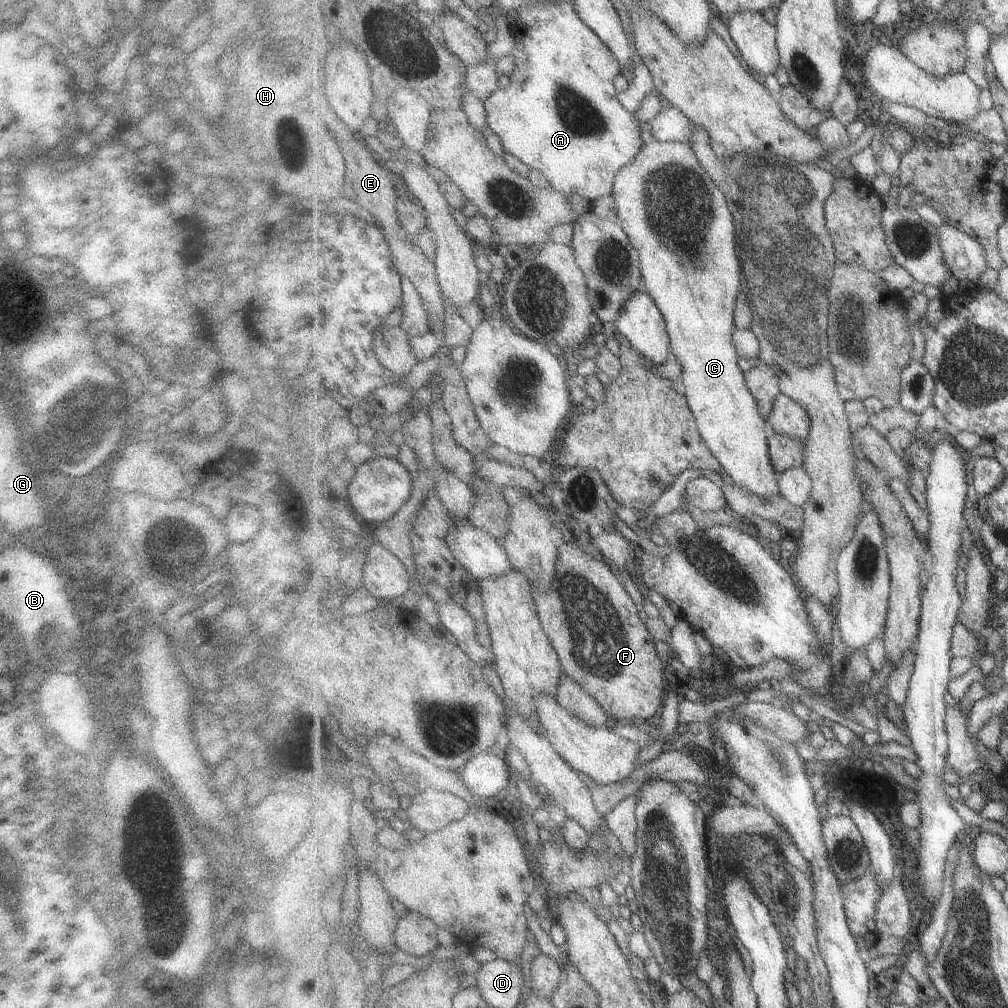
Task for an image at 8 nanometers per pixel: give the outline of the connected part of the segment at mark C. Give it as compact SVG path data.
M653 141L652 143L644 143L644 148L628 165L617 173L614 187L612 190L614 201L616 202L616 222L619 223L625 232L629 235L630 241L636 246L640 254L640 269L643 276L643 290L649 293L659 310L664 315L666 326L668 328L668 335L670 336L670 346L672 356L677 360L682 368L681 384L684 395L688 400L688 405L693 411L696 418L698 429L705 442L709 445L712 453L719 459L723 465L725 473L740 487L746 488L757 496L762 496L766 499L774 499L781 496L780 494L780 477L779 472L773 466L772 458L770 457L770 450L768 445L769 437L774 433L774 428L765 420L760 413L759 403L756 395L746 383L746 373L740 367L740 355L737 352L736 346L733 344L732 336L736 333L736 306L738 303L737 296L741 292L741 264L737 258L737 232L735 232L735 218L729 210L727 204L727 196L717 186L713 180L712 175L705 170L701 164L700 159L696 155L696 151L692 149L689 143L682 143L679 141Z

